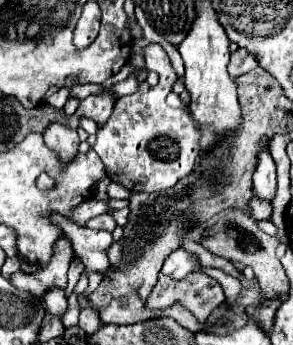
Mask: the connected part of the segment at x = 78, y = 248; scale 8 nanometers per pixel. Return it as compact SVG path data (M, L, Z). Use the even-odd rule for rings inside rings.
M60 222L60 228L64 234L68 234L70 244L74 246L74 254L82 260L86 272L98 272L106 276L110 270L106 248L112 244L112 234L106 230L82 228L74 222Z

